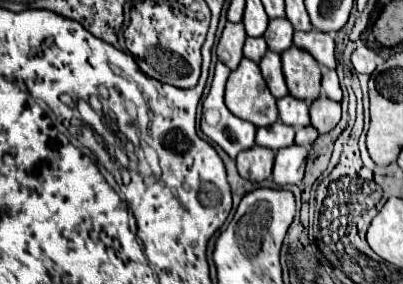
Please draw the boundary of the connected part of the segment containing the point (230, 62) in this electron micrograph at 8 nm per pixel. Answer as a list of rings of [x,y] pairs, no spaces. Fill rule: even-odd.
[[[226,23],[222,37],[218,41],[218,47],[216,47],[218,61],[222,61],[226,67],[230,67],[234,71],[242,61],[244,41],[246,41],[244,25],[242,23]]]

